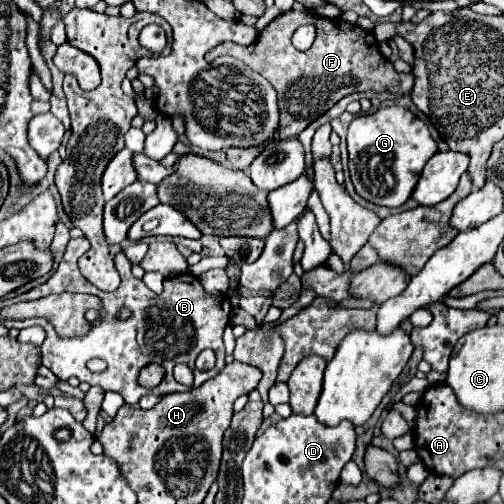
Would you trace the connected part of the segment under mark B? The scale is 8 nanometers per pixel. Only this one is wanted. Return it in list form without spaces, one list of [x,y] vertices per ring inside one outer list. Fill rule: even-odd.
[[[70,238],[70,244],[66,246],[66,252],[60,262],[60,270],[56,270],[40,286],[34,286],[32,290],[12,298],[12,300],[28,300],[28,298],[42,298],[48,294],[62,294],[62,292],[84,292],[84,294],[90,292],[90,294],[100,296],[104,302],[106,316],[96,326],[96,334],[86,334],[84,338],[74,338],[74,340],[60,340],[56,334],[52,338],[46,338],[46,342],[40,346],[42,364],[46,368],[50,368],[60,380],[68,380],[70,376],[76,376],[80,382],[88,382],[92,386],[118,392],[130,406],[136,406],[144,394],[162,396],[168,392],[188,390],[190,386],[176,382],[176,378],[172,376],[172,368],[176,364],[186,364],[192,368],[192,356],[196,360],[196,356],[204,348],[212,348],[216,352],[216,368],[212,368],[210,372],[194,372],[192,386],[198,388],[202,382],[220,374],[220,370],[224,368],[224,356],[226,356],[222,336],[230,320],[230,308],[232,308],[230,300],[224,294],[216,294],[216,296],[208,294],[202,288],[200,280],[188,272],[174,276],[174,278],[166,278],[162,294],[156,294],[142,280],[132,276],[130,272],[132,264],[124,252],[116,254],[114,258],[116,270],[120,272],[120,278],[122,278],[120,286],[114,292],[98,290],[80,274],[78,264],[76,264],[76,260],[88,250],[88,246],[90,242],[86,238]],[[122,308],[128,308],[132,312],[130,318],[126,320],[118,318]],[[150,308],[154,310],[152,314],[150,314]],[[90,358],[102,358],[108,364],[108,368],[102,374],[92,374],[86,368],[86,362]],[[152,362],[160,364],[166,370],[166,374],[156,388],[144,388],[138,384],[138,374],[146,364],[152,364]]]

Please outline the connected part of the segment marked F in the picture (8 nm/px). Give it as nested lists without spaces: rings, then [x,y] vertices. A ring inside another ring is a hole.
[[[294,10],[274,18],[262,30],[256,44],[238,46],[224,42],[206,54],[208,62],[216,60],[218,56],[234,56],[242,60],[276,88],[280,106],[280,134],[284,134],[284,138],[298,136],[312,120],[316,120],[316,116],[328,112],[338,100],[348,94],[368,90],[410,94],[414,86],[412,74],[398,74],[392,62],[378,52],[378,42],[372,32],[366,32],[360,26],[348,24],[340,18],[314,20],[312,16]],[[302,24],[316,24],[316,40],[306,52],[300,52],[292,46],[292,34]]]

